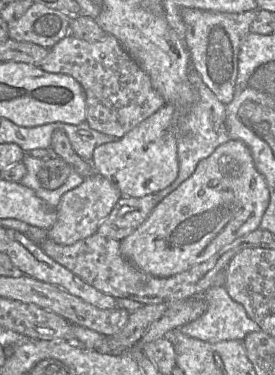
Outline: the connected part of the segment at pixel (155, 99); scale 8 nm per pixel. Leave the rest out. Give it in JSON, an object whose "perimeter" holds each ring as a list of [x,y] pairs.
{"perimeter":[[[67,34],[50,50],[40,69],[72,76],[86,95],[86,122],[106,135],[120,138],[158,111],[165,100],[153,88],[150,78],[113,35],[89,42]]]}

